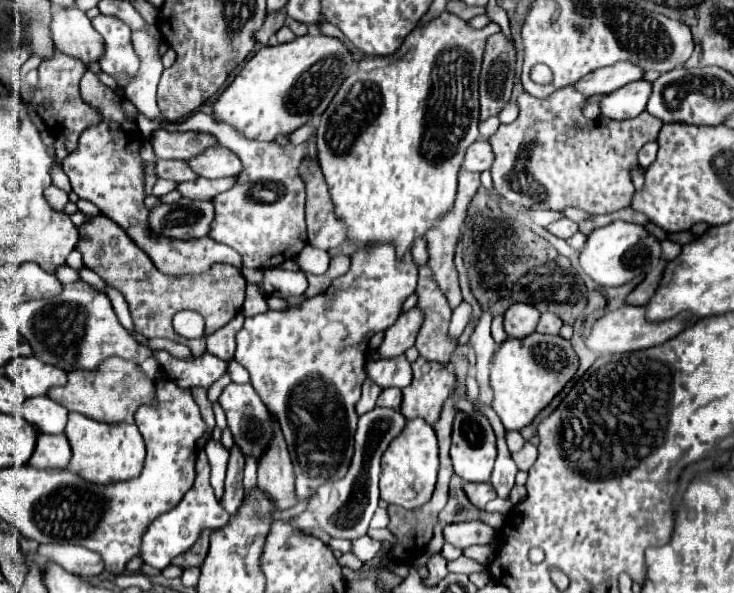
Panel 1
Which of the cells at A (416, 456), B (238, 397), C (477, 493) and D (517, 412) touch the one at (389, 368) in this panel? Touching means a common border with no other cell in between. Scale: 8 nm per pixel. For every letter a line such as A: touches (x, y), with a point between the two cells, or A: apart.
A: apart
B: apart
C: apart
D: apart

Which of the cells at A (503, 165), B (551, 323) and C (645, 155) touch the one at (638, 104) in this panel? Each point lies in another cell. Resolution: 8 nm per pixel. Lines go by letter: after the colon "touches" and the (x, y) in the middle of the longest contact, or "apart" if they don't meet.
A: touches (621, 119)
B: apart
C: apart

